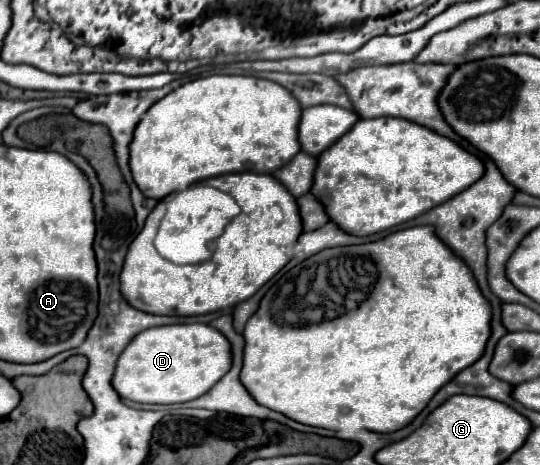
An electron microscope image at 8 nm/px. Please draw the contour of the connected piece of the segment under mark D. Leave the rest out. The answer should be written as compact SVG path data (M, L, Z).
M208 324L148 328L132 338L116 360L112 386L124 400L142 404L178 404L206 394L230 366L230 342Z

